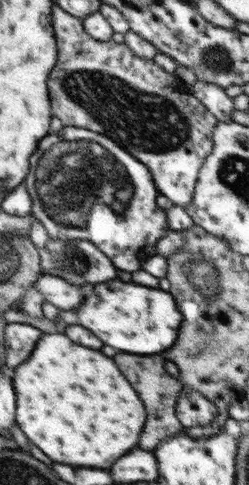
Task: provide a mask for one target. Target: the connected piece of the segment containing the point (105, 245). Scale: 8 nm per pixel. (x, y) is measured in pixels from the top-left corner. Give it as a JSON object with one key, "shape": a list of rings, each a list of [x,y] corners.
{"shape":[[[63,128],[63,132],[47,136],[47,140],[43,140],[43,144],[39,146],[39,152],[35,152],[35,156],[31,156],[31,176],[27,178],[27,184],[29,184],[27,189],[31,193],[34,204],[32,214],[34,218],[38,219],[44,225],[49,239],[89,240],[89,242],[98,246],[103,253],[111,258],[117,269],[126,271],[127,273],[142,270],[144,258],[153,255],[155,248],[157,248],[157,243],[171,231],[167,212],[157,204],[160,192],[151,169],[146,164],[143,164],[143,161],[140,161],[133,153],[127,152],[127,149],[124,149],[116,140],[111,140],[109,136],[105,136],[103,133],[91,132],[88,128]]]}

